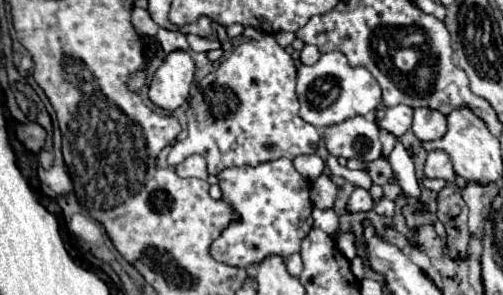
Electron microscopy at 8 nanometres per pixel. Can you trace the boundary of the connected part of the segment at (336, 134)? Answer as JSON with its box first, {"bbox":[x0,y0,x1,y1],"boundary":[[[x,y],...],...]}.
{"bbox":[321,117,381,161],"boundary":[[[351,117],[343,123],[321,129],[327,151],[333,157],[375,161],[381,157],[381,141],[377,123],[367,117]]]}

